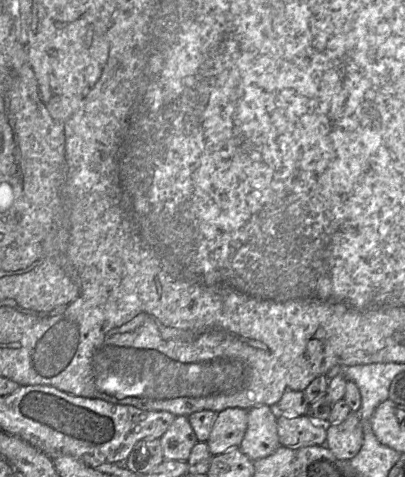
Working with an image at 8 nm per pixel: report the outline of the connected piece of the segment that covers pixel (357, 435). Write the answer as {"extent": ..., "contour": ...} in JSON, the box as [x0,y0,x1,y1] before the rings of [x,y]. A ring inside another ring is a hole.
{"extent":[325,413,364,461],"contour":[[[351,413],[344,421],[326,424],[325,446],[339,460],[349,461],[355,457],[364,440],[359,413]]]}

